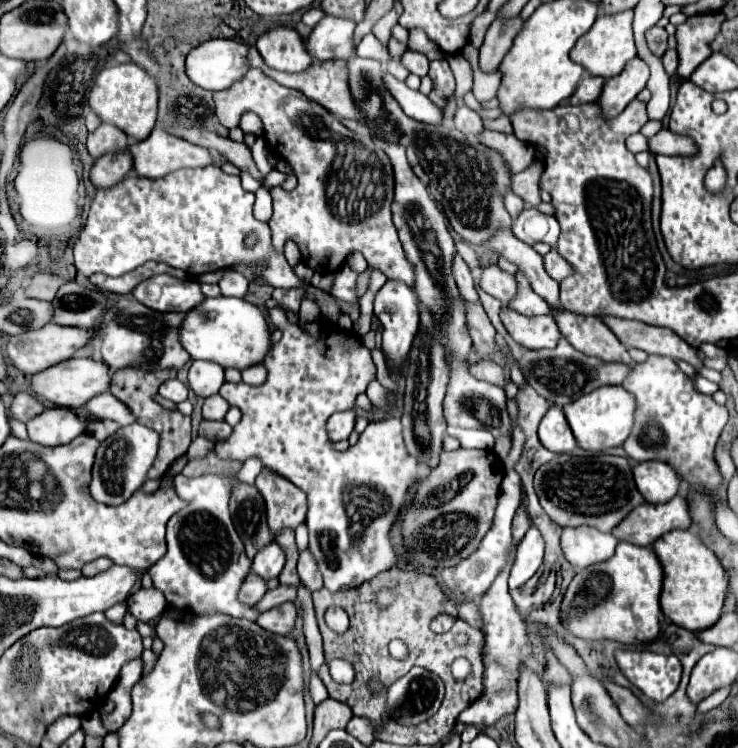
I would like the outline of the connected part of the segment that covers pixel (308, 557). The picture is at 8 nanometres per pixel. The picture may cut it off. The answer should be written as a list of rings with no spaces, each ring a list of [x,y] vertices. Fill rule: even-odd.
[[[304,550],[300,554],[298,576],[300,576],[300,584],[306,586],[310,592],[316,592],[316,590],[322,588],[322,576],[316,568],[316,562],[314,562],[314,556],[310,554],[310,550]]]

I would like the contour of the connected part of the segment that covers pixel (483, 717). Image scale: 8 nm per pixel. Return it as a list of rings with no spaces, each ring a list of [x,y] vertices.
[[[486,662],[484,696],[480,696],[480,700],[466,708],[458,716],[458,722],[494,726],[506,714],[514,714],[516,706],[516,680],[508,672],[502,672],[502,668],[498,668],[496,664]]]

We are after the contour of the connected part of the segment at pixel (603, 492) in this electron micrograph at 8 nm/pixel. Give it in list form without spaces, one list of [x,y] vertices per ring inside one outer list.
[[[556,454],[548,464],[540,466],[536,476],[534,476],[534,488],[540,498],[542,508],[546,514],[562,528],[576,528],[576,526],[594,526],[600,532],[612,532],[616,524],[620,524],[636,506],[644,504],[644,496],[640,496],[634,476],[632,476],[632,466],[628,458],[618,458],[618,456],[570,456],[570,454]]]

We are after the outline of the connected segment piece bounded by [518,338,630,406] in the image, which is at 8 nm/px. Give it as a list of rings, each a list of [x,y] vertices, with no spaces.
[[[560,338],[554,350],[528,350],[524,352],[522,360],[518,362],[522,374],[526,376],[528,384],[548,402],[556,406],[564,406],[568,402],[578,400],[580,396],[604,386],[604,384],[622,384],[630,372],[630,366],[620,362],[604,362],[594,356],[586,356],[572,348],[564,338]]]

